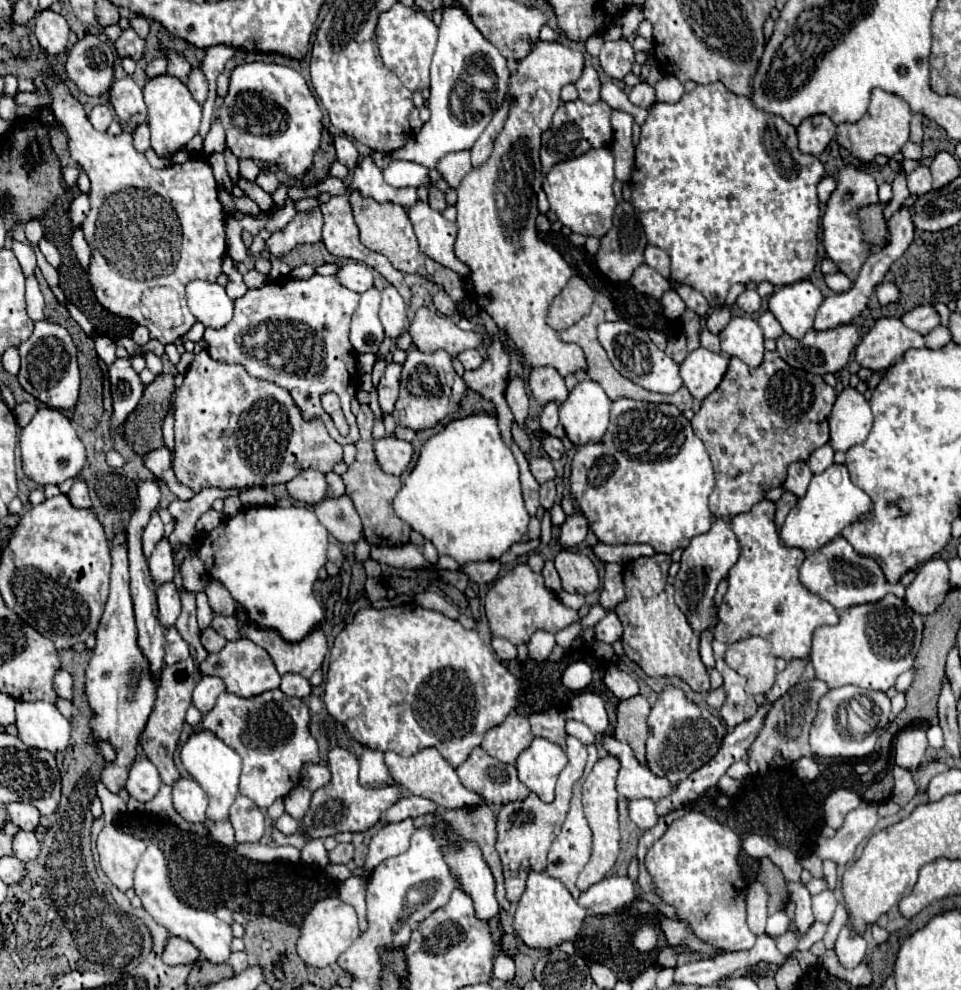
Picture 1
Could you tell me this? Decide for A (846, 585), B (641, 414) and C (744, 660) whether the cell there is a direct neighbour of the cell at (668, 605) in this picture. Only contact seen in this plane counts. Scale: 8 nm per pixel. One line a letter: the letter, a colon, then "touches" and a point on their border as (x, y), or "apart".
A: apart
B: touches (663, 552)
C: apart

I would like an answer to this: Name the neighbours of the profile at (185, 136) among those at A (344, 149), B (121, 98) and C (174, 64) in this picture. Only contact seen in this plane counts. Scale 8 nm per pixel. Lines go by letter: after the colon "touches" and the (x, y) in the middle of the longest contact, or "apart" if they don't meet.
A: apart
B: touches (144, 104)
C: touches (176, 78)

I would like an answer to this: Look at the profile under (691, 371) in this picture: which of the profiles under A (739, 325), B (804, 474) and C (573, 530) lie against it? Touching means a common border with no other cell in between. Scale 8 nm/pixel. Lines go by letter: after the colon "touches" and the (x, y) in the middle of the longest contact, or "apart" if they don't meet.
A: touches (725, 354)
B: apart
C: apart

